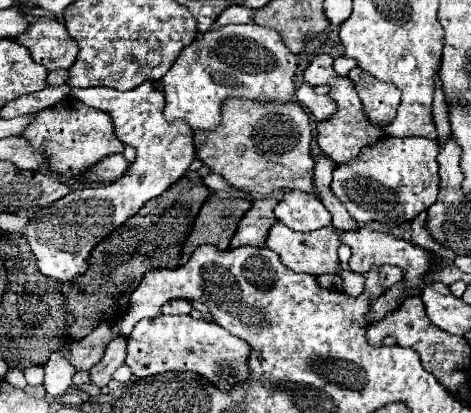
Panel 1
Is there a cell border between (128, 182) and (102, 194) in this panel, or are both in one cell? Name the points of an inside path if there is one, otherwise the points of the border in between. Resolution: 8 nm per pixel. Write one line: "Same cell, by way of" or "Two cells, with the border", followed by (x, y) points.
Same cell, by way of (117, 191)

